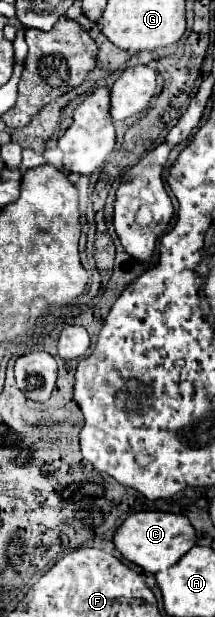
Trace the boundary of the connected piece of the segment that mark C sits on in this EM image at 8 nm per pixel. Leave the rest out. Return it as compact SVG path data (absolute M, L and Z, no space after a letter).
M140 511L130 515L114 535L114 547L130 563L136 563L148 573L158 573L160 569L172 567L188 549L196 545L196 533L188 517L162 511Z

